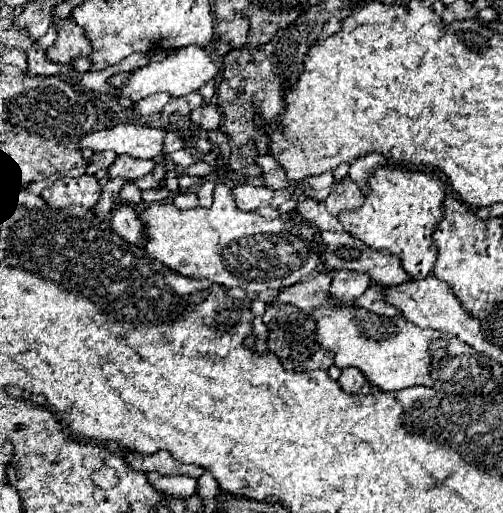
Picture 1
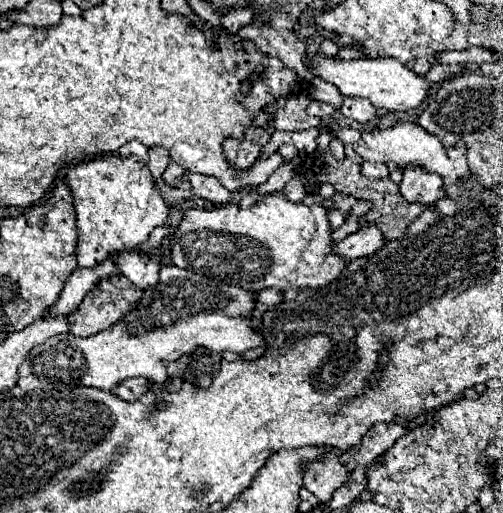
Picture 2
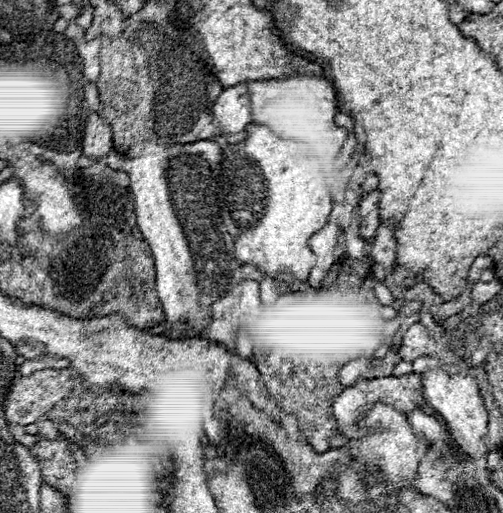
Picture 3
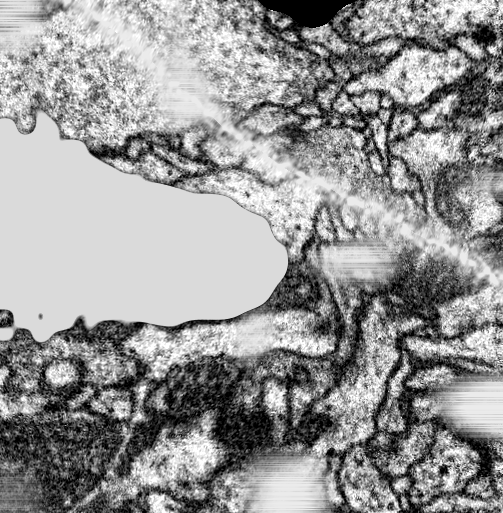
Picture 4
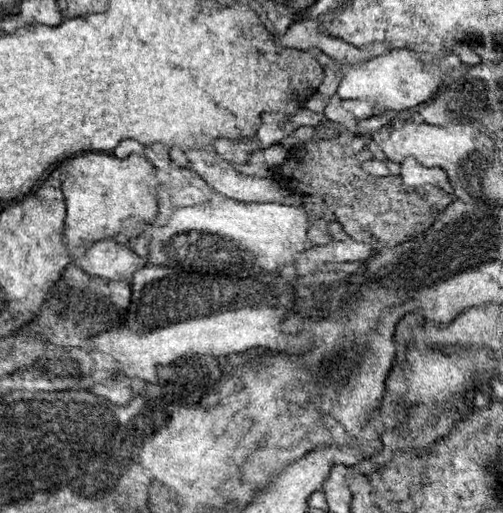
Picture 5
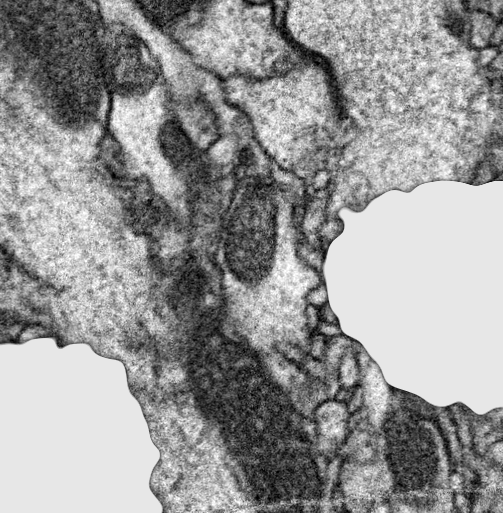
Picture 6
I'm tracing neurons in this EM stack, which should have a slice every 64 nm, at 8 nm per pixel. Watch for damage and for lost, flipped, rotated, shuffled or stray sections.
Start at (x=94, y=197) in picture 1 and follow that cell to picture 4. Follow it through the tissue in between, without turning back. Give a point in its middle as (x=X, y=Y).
(x=400, y=179)

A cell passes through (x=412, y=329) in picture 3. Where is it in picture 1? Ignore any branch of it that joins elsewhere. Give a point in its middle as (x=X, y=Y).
(x=150, y=106)

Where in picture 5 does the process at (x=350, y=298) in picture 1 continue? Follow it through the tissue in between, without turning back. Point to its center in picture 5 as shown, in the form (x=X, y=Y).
(x=108, y=260)

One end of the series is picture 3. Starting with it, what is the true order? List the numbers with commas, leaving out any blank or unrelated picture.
3, 4, 5, 2, 6, 1

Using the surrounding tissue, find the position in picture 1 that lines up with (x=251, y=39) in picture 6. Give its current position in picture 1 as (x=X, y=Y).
(x=467, y=241)

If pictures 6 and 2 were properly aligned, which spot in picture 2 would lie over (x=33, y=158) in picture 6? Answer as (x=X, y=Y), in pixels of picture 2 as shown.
(x=137, y=467)

